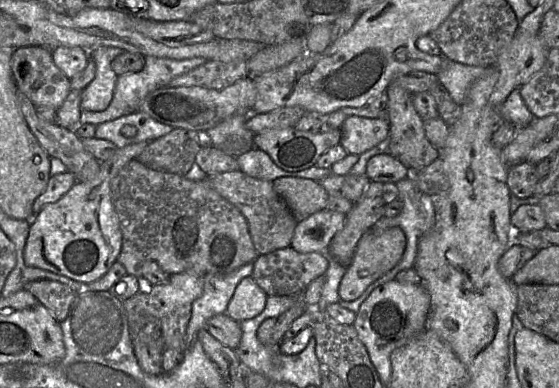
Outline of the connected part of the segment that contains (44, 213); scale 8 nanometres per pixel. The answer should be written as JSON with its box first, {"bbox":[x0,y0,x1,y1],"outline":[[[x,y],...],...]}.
{"bbox":[24,142,148,284],"outline":[[[148,142],[132,143],[117,148],[107,160],[100,162],[97,175],[88,181],[77,181],[54,203],[45,205],[31,219],[24,248],[24,262],[88,284],[102,277],[117,261],[121,251],[122,234],[111,199],[111,182],[119,170],[137,158]]]}

